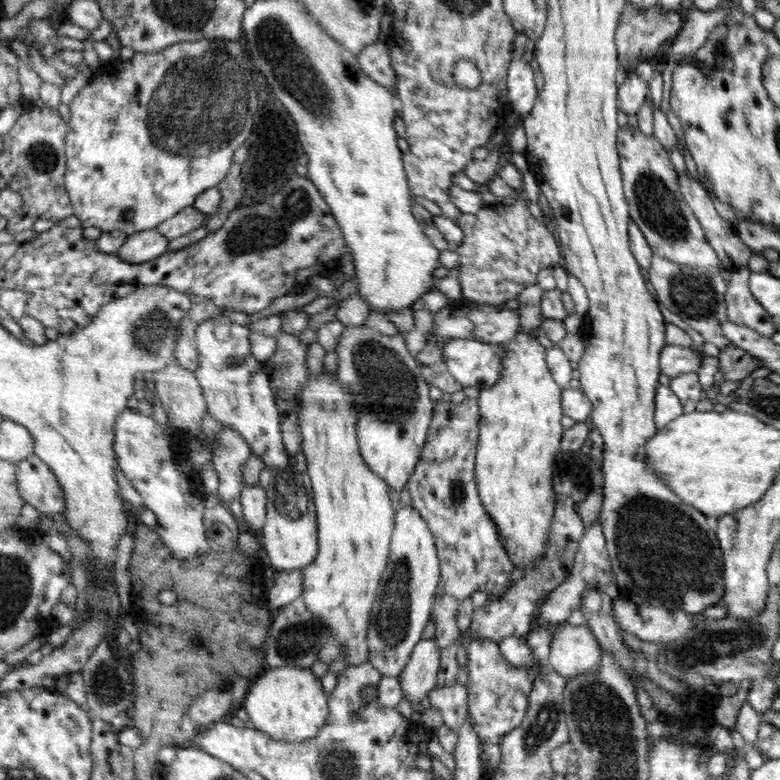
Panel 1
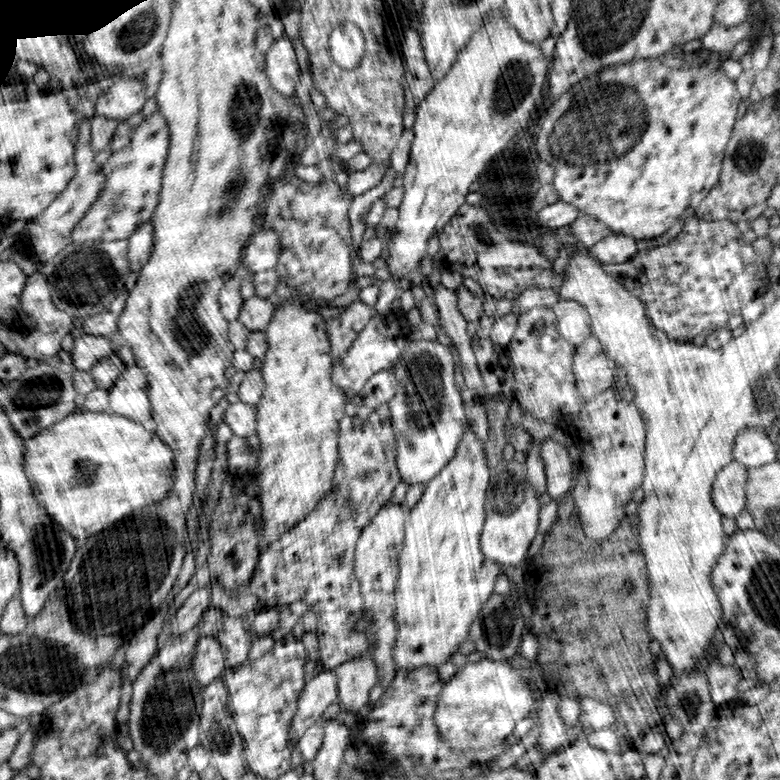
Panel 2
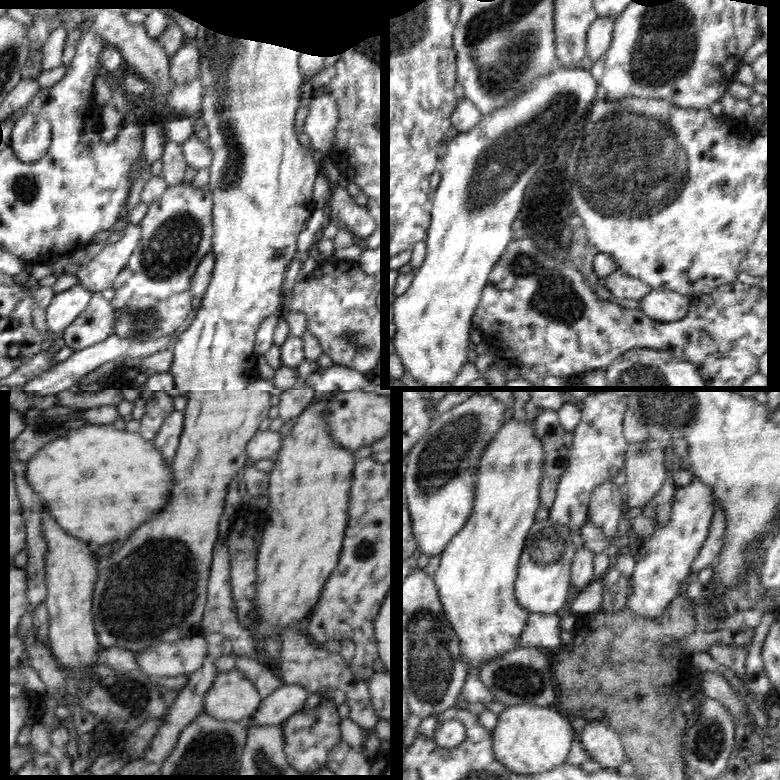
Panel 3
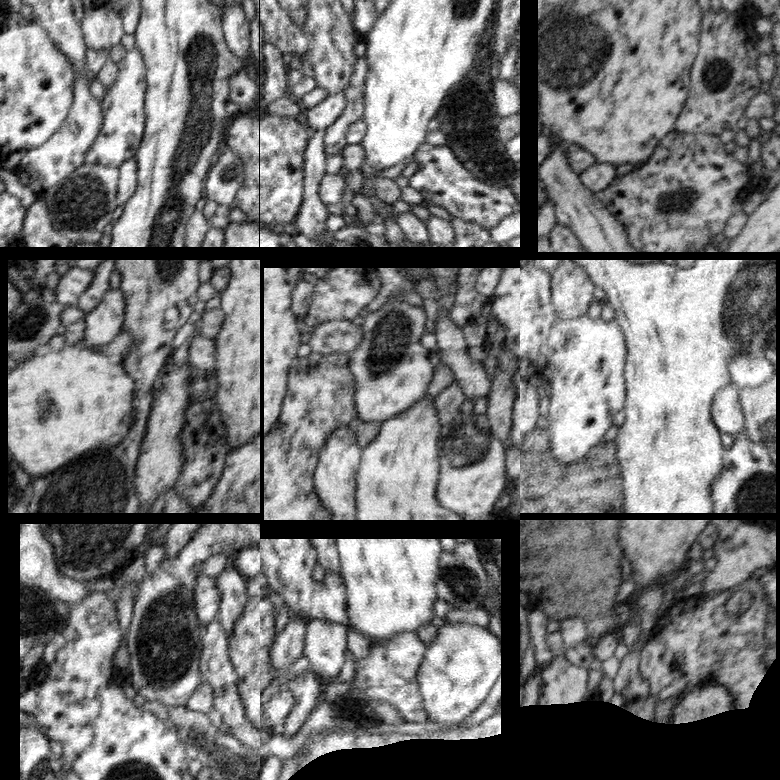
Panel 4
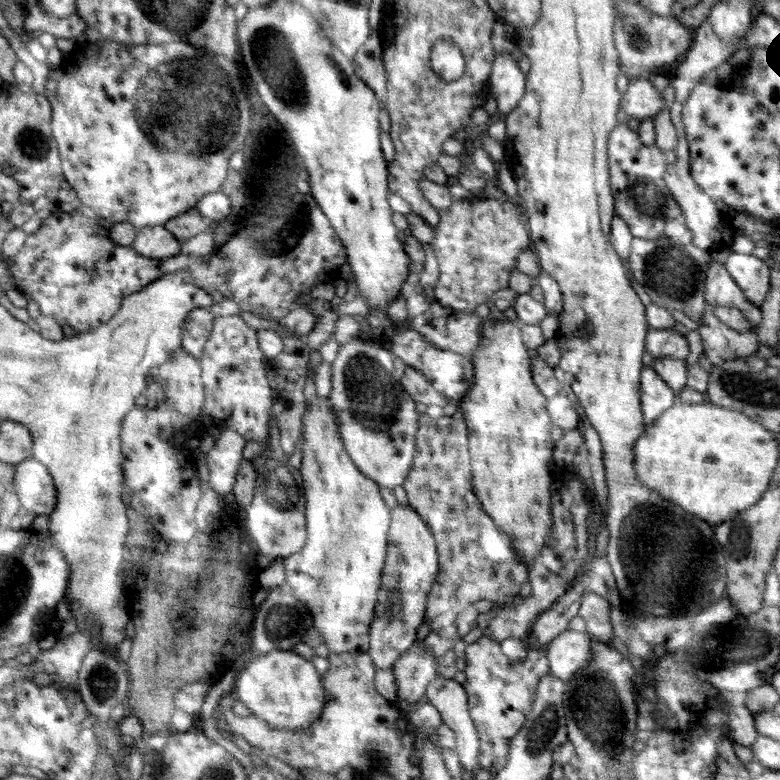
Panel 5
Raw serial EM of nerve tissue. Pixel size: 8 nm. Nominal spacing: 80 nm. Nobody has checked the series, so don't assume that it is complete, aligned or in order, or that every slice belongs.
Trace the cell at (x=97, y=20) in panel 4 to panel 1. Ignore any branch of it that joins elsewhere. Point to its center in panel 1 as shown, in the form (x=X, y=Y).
(x=631, y=93)

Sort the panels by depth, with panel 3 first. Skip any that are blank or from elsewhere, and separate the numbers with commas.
3, 1, 5, 2, 4

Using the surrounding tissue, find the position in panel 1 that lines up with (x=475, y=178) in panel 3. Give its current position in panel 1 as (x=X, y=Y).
(x=355, y=120)

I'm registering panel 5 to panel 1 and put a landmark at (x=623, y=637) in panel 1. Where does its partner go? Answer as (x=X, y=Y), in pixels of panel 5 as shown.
(x=624, y=644)

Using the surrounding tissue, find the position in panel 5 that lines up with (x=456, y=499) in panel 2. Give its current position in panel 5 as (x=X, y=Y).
(x=338, y=497)

